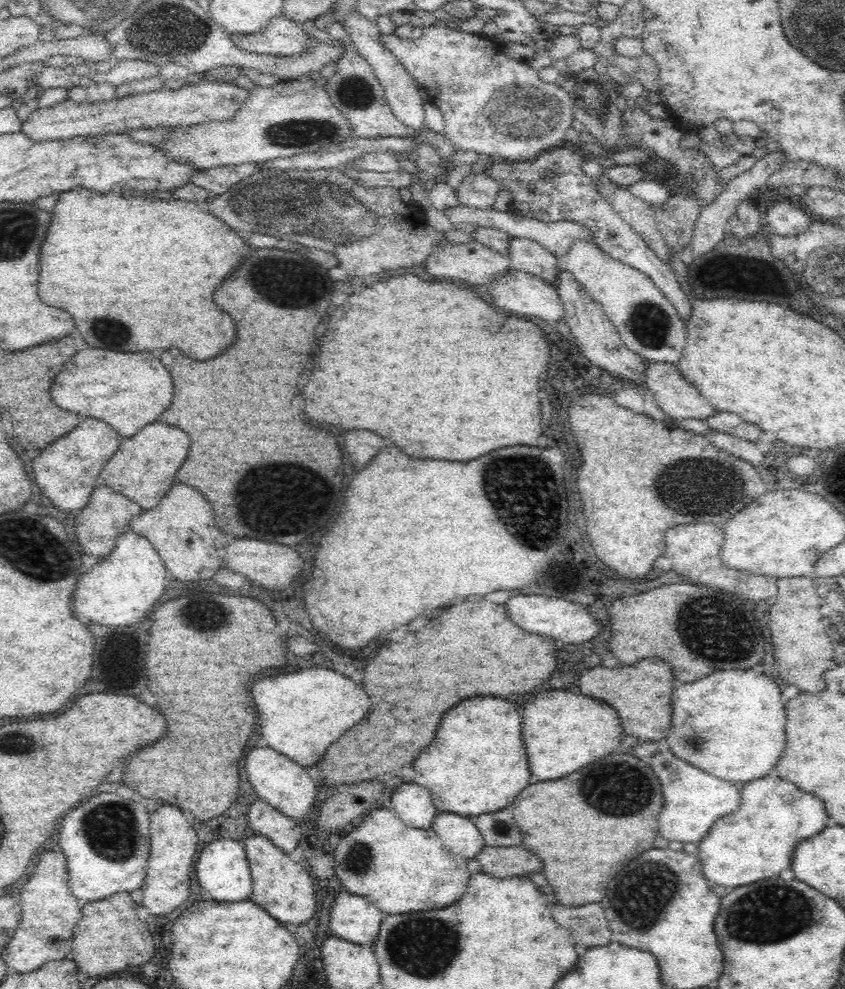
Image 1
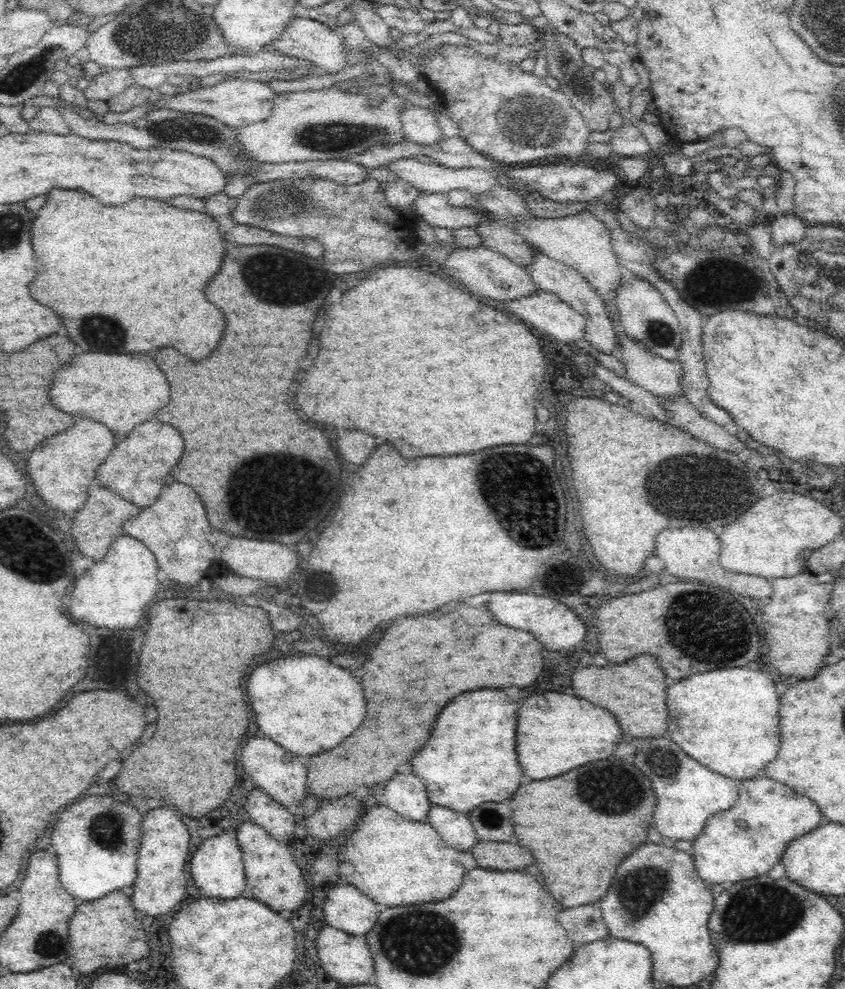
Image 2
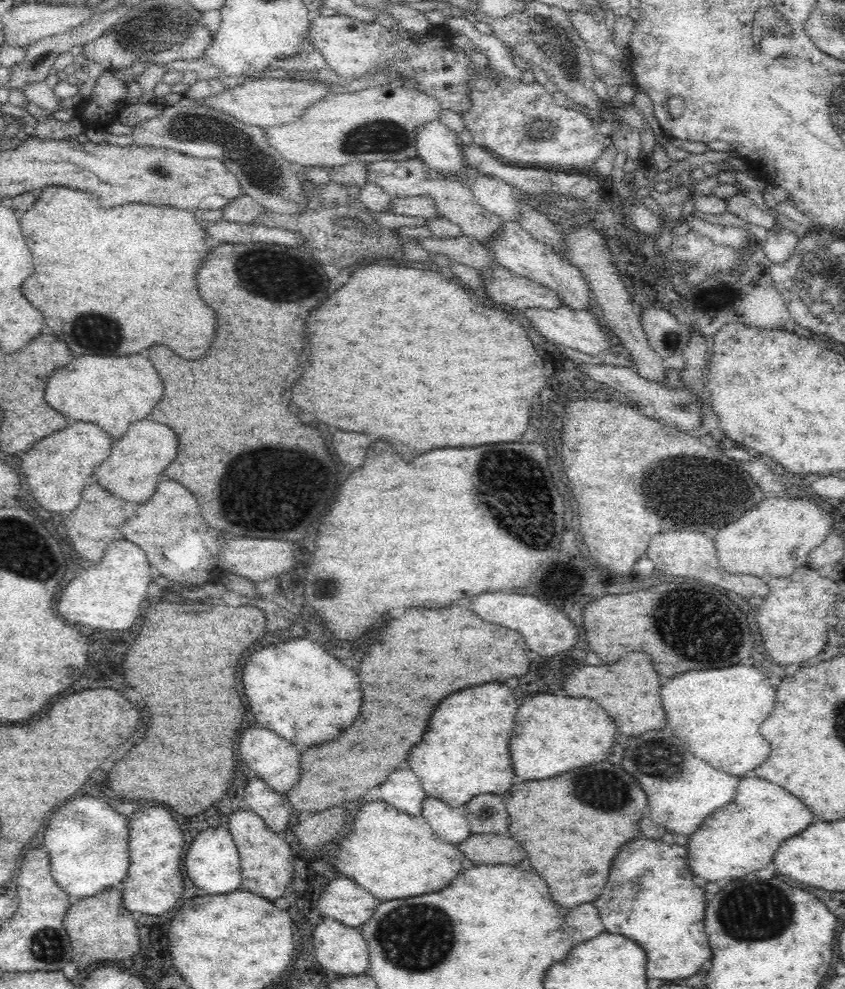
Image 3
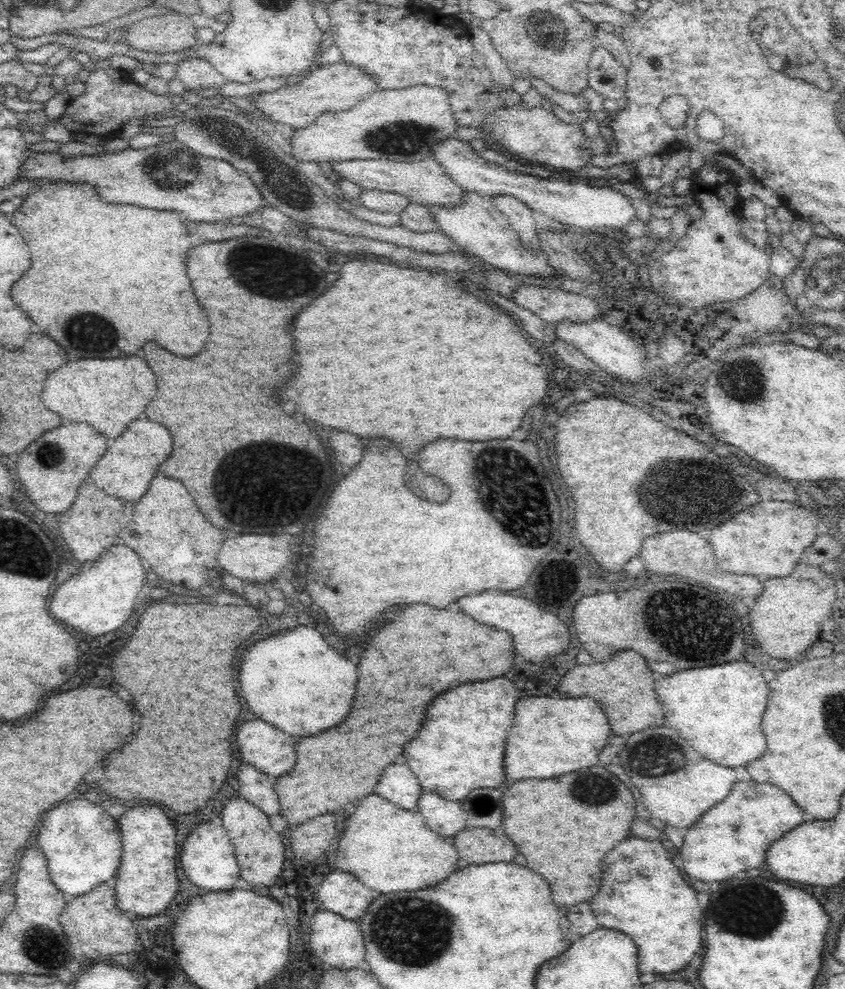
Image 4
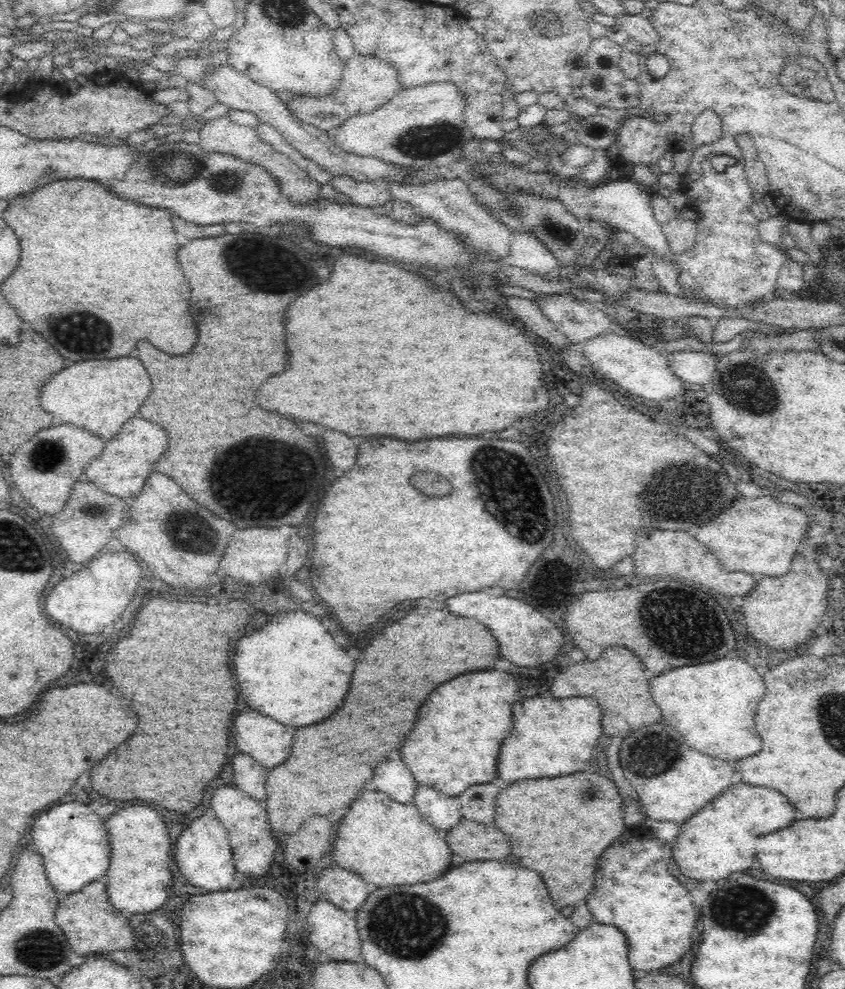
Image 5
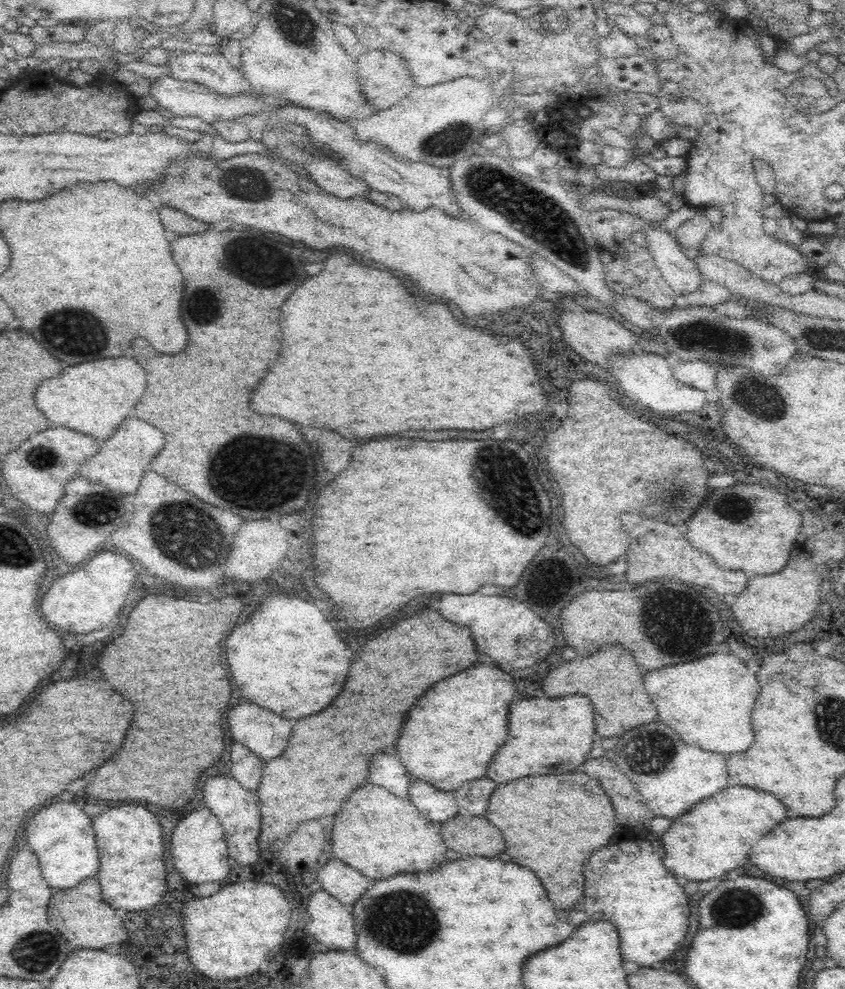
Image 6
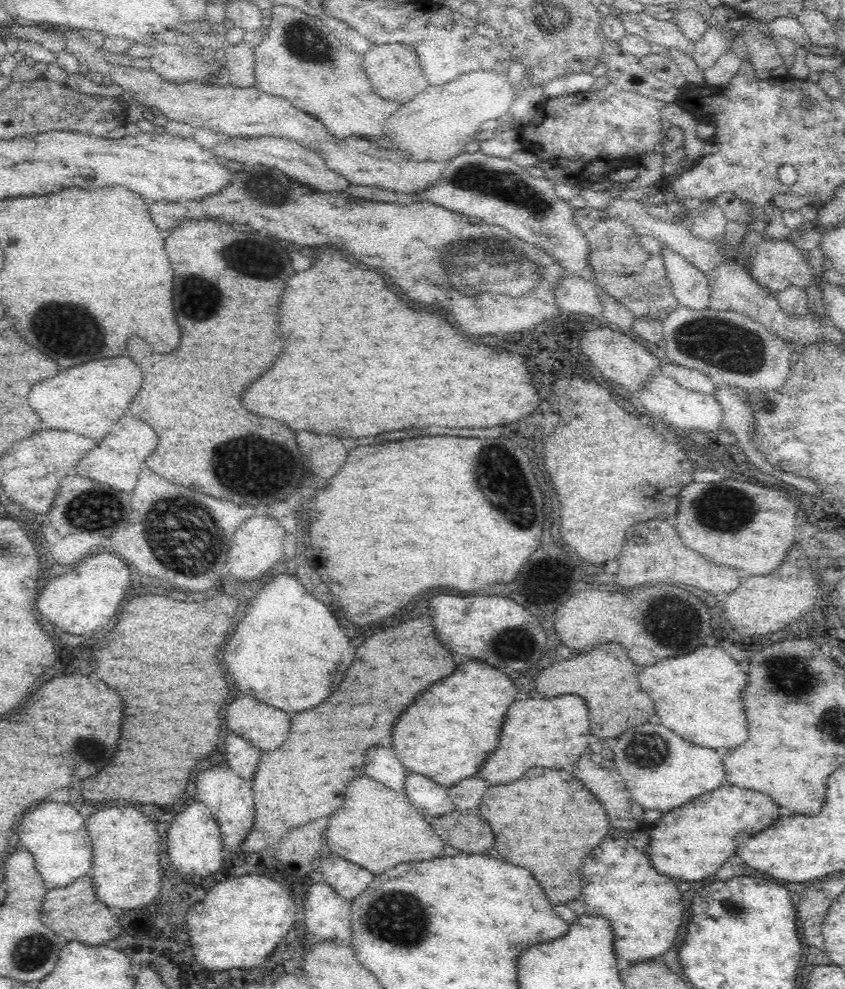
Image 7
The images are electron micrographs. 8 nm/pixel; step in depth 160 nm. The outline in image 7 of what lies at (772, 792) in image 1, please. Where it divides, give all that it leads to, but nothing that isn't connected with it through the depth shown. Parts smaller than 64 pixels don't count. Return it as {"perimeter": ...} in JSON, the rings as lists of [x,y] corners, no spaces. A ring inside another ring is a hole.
{"perimeter":[[[721,784],[712,792],[696,796],[690,804],[662,814],[650,828],[648,856],[652,866],[670,878],[682,878],[686,882],[702,880],[736,854],[736,846],[742,844],[742,834],[758,834],[776,818],[778,804],[770,796]]]}

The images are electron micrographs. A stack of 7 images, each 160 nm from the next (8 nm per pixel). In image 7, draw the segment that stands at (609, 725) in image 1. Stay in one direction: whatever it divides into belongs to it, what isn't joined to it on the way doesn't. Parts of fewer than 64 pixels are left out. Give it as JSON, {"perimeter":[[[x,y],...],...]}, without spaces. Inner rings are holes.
{"perimeter":[[[556,696],[544,700],[516,700],[510,704],[506,712],[506,720],[502,722],[502,734],[498,742],[498,750],[492,752],[482,770],[478,772],[480,778],[488,780],[490,784],[508,784],[518,780],[524,770],[534,766],[546,768],[564,768],[578,760],[588,750],[588,736],[590,736],[590,722],[588,722],[588,708],[580,696]]]}

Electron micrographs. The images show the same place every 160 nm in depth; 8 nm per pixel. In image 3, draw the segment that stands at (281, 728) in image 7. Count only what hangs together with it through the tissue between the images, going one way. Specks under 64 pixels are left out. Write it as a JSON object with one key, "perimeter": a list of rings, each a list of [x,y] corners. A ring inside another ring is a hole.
{"perimeter":[[[248,728],[240,736],[240,756],[242,760],[256,772],[268,786],[276,792],[283,794],[290,790],[300,777],[300,764],[298,764],[298,750],[288,740],[280,738],[272,730],[266,728]]]}

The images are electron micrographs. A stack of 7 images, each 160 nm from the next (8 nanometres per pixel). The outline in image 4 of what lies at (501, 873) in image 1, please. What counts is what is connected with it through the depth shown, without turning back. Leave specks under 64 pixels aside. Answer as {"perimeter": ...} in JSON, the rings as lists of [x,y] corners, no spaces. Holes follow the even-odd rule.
{"perimeter":[[[467,826],[449,839],[459,856],[470,864],[484,864],[496,860],[510,862],[518,854],[518,850],[502,832],[501,828]]]}

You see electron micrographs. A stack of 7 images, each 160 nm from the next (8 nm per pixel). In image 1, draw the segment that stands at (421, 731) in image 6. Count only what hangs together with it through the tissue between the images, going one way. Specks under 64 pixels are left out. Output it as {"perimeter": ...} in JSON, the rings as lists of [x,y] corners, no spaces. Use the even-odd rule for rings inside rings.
{"perimeter":[[[494,696],[462,700],[444,714],[432,744],[414,760],[414,770],[424,778],[422,786],[430,791],[439,812],[472,818],[502,810],[516,800],[530,780],[520,726],[522,722],[516,708]]]}

